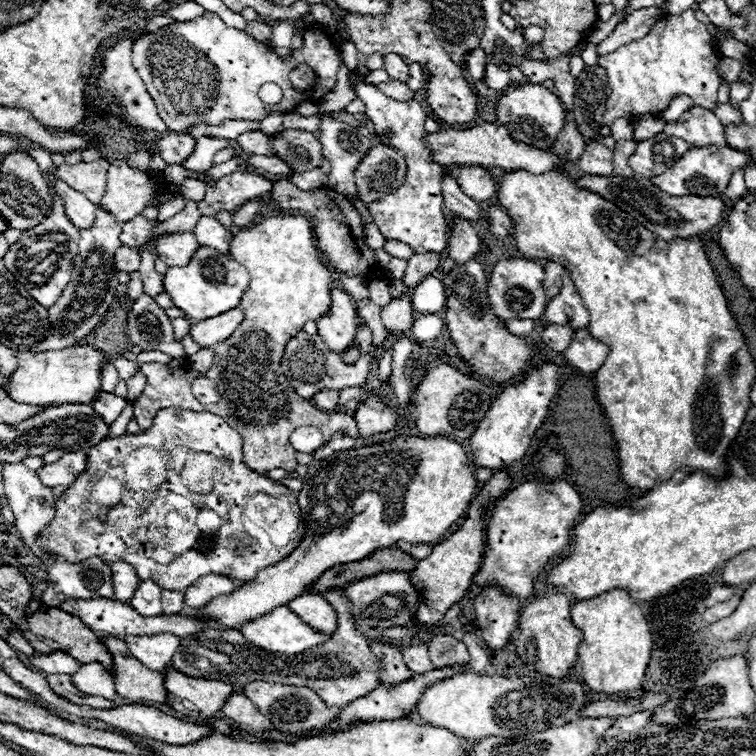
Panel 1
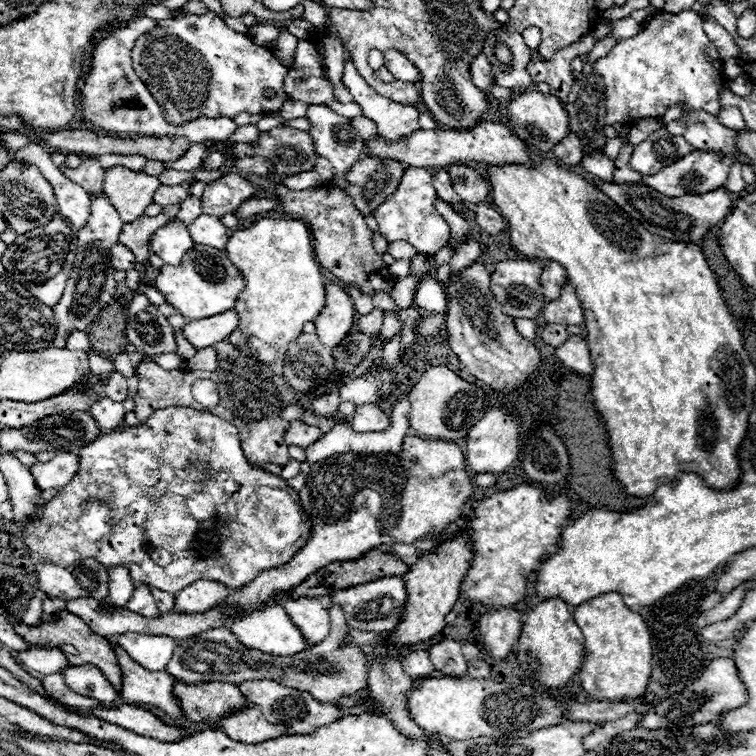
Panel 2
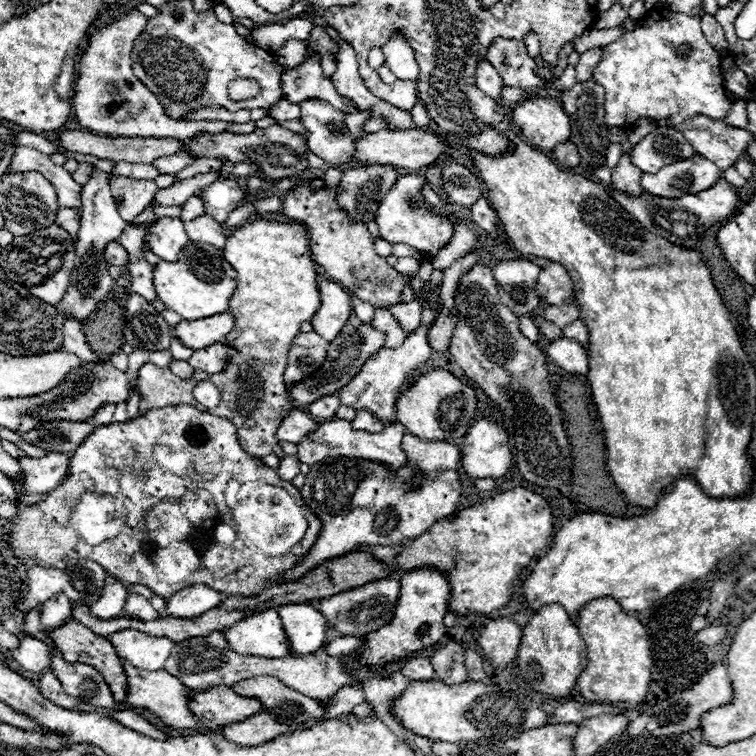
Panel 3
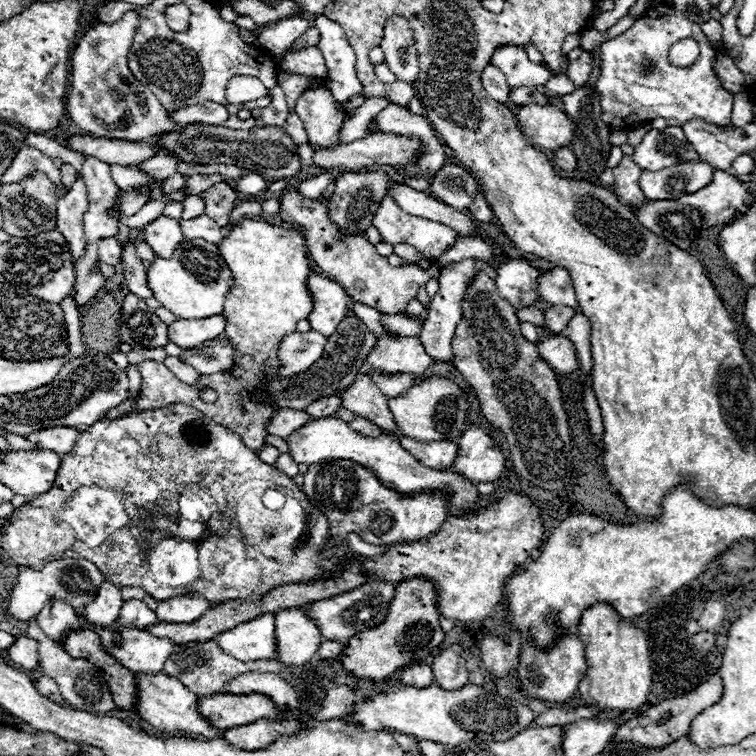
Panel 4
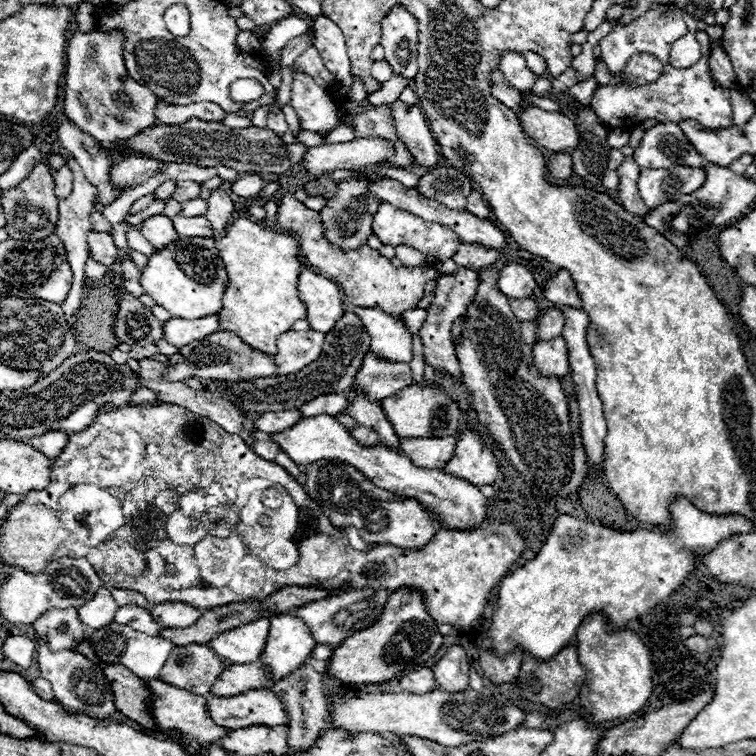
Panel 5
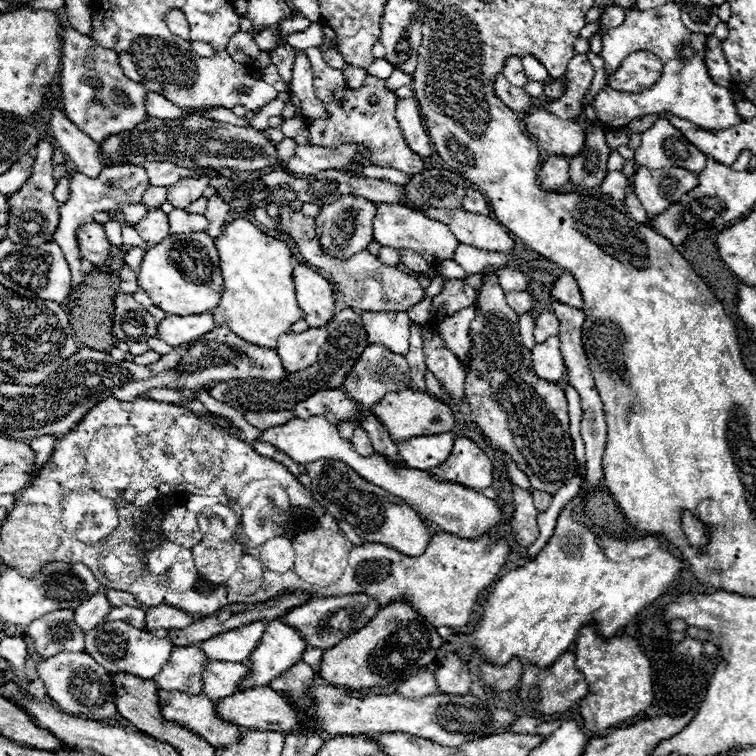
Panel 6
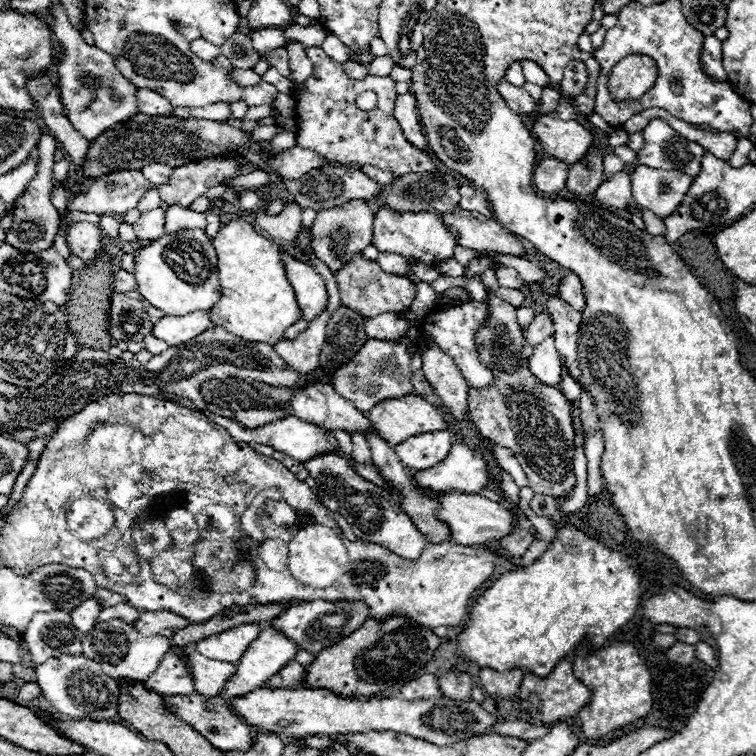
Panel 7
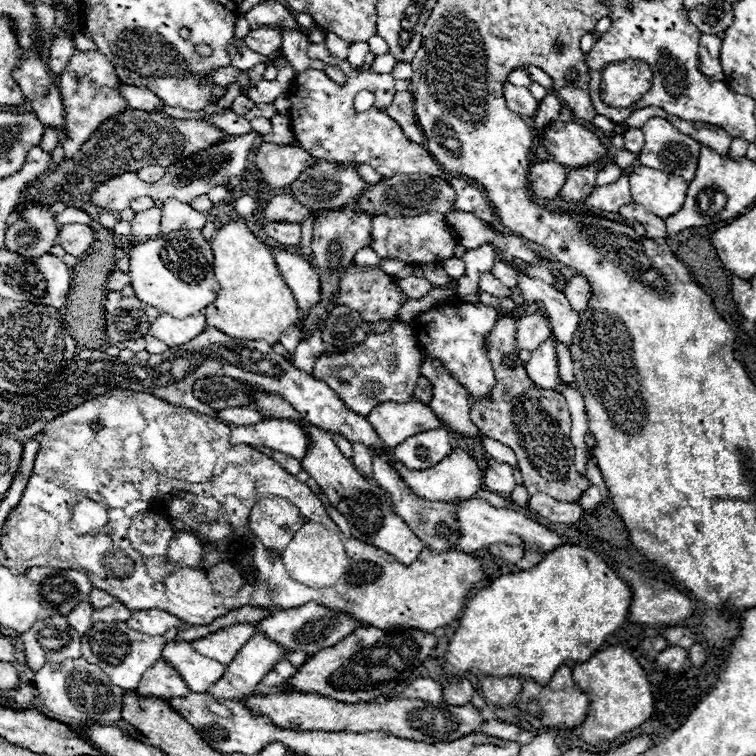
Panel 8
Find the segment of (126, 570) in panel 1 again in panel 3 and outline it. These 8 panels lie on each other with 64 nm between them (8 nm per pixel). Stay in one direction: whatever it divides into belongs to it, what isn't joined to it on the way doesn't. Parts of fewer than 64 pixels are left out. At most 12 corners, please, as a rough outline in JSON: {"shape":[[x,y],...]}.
{"shape":[[106,578],[102,598],[90,606],[100,620],[122,616],[126,584]]}

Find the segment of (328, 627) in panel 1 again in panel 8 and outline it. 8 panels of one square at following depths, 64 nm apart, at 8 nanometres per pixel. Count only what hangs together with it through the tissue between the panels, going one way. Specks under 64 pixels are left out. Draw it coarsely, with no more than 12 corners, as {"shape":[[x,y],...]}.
{"shape":[[262,634],[242,646],[206,694],[218,700],[250,696],[284,656]]}

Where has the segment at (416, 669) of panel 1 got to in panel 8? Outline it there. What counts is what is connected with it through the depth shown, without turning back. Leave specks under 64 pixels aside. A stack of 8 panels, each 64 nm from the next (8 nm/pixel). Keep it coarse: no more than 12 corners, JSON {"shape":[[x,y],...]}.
{"shape":[[418,678],[404,698],[440,704],[442,686],[432,678]]}

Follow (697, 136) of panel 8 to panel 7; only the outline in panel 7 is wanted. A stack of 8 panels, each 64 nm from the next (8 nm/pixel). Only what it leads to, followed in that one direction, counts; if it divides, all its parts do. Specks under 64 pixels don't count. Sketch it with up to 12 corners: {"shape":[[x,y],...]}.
{"shape":[[660,114],[678,134],[698,142],[720,160],[730,160],[736,140],[728,132],[702,128]]}

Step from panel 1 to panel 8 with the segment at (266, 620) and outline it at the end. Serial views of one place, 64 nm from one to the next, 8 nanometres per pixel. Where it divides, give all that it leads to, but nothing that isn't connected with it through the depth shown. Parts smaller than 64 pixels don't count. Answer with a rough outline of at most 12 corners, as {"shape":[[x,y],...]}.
{"shape":[[228,626],[190,642],[210,660],[230,664],[254,626]]}

